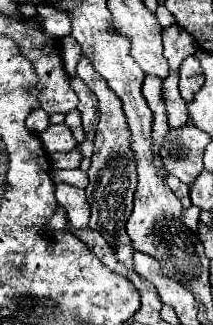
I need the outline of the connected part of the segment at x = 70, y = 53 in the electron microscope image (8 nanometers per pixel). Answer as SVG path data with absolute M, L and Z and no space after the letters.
M65 37L63 43L65 43L65 51L61 55L63 57L63 67L69 73L69 77L73 77L75 75L75 67L81 61L81 47L77 45L77 41L73 37Z

